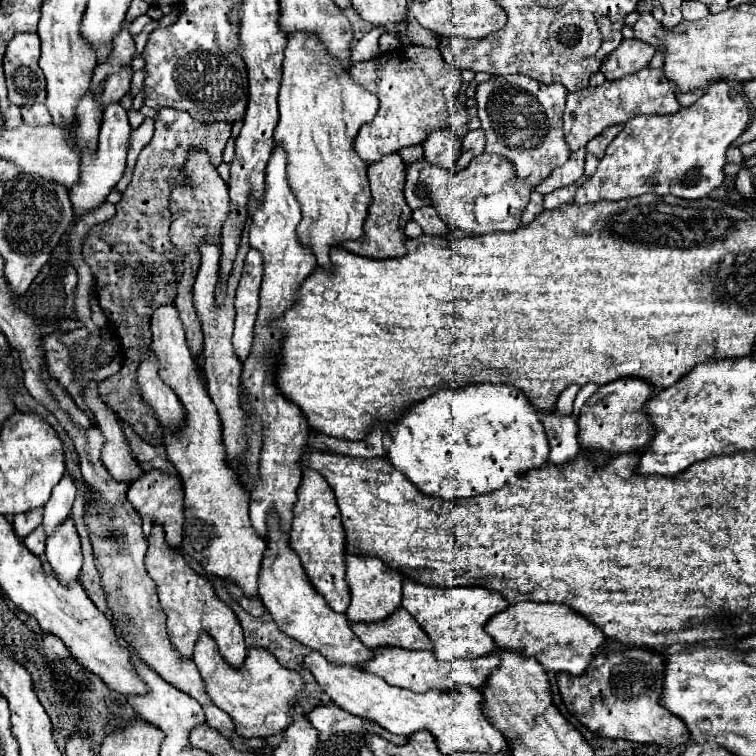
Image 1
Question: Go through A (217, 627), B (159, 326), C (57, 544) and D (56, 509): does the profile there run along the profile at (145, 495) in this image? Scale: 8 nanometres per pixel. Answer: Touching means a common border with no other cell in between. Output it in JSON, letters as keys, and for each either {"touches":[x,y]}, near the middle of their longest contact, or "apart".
{"A":{"touches":[165,536]},"B":{"touches":[183,508]},"C":"apart","D":"apart"}

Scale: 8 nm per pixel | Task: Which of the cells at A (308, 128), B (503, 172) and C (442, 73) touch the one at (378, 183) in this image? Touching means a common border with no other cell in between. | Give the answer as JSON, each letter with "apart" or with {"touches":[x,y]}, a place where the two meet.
{"A":{"touches":[368,208]},"B":{"touches":[404,189]},"C":{"touches":[382,157]}}

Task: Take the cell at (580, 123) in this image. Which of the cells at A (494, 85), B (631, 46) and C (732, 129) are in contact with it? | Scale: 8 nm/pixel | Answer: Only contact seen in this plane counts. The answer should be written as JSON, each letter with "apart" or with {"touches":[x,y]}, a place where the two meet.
{"A":{"touches":[562,123]},"B":{"touches":[626,75]},"C":{"touches":[652,113]}}

